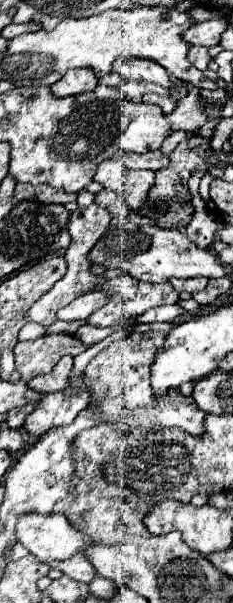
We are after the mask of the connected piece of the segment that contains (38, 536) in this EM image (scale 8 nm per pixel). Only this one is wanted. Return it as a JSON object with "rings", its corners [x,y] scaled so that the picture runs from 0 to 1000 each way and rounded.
{"rings":[[[112,849],[69,866],[69,896],[180,932],[283,929],[403,902],[386,889],[318,879],[266,852]]]}

